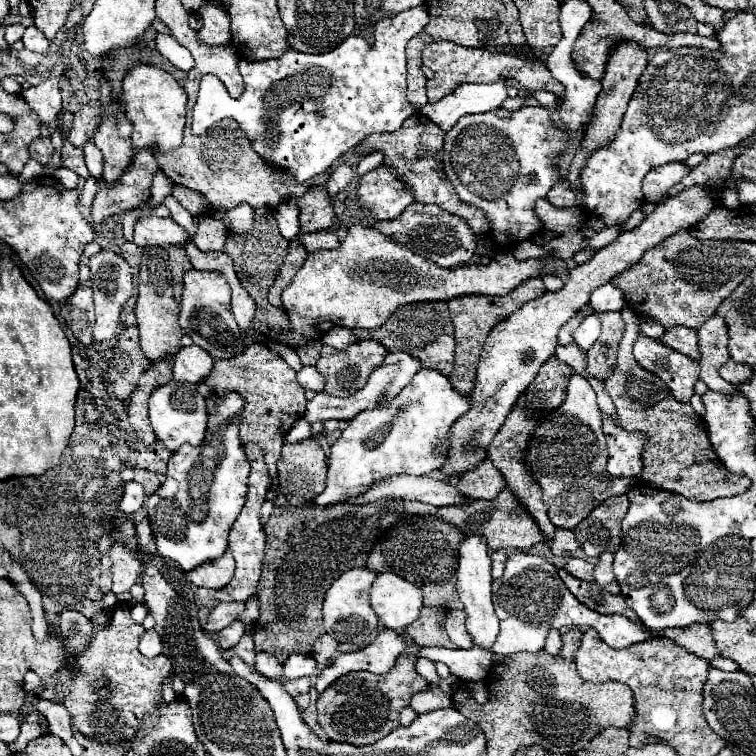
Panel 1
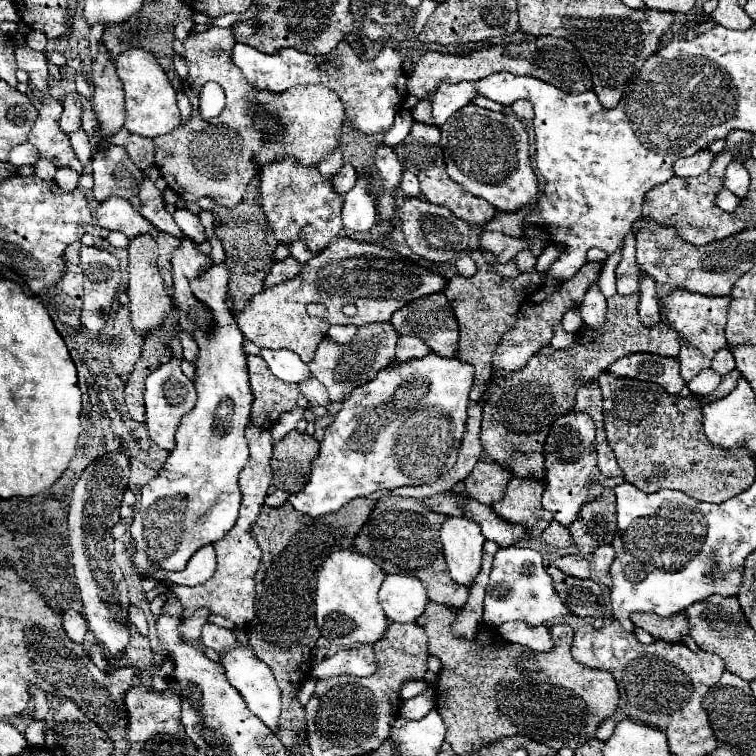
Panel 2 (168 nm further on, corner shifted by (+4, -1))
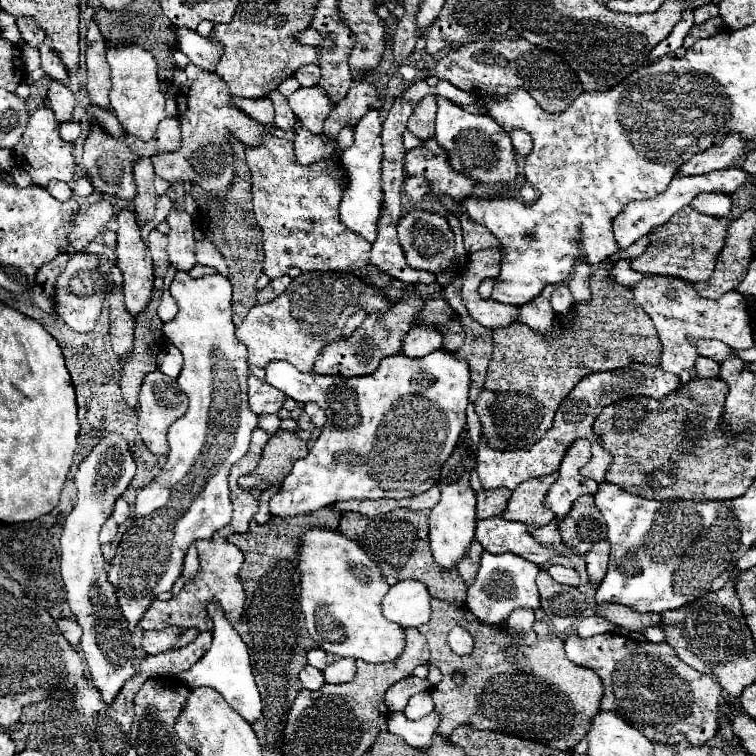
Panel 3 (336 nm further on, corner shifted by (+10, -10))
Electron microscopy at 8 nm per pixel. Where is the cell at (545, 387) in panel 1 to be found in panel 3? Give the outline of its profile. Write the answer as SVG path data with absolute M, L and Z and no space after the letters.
M597 266L591 274L591 300L585 304L573 304L567 314L555 314L553 332L549 336L543 336L519 322L493 330L493 358L489 360L483 390L475 400L475 410L483 426L483 440L493 448L531 446L547 434L557 406L581 378L593 372L623 368L633 362L659 366L659 352L661 344L657 342L653 322L649 322L649 316L641 310L641 306L637 306L633 292L617 282L611 282L609 270Z

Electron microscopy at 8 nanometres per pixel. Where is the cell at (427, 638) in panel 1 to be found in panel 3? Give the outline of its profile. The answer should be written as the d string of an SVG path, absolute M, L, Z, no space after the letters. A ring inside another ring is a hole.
M433 598L431 620L417 630L429 644L429 664L437 666L443 674L443 680L431 688L435 708L441 712L439 734L449 736L453 728L473 724L479 730L497 730L571 752L585 736L585 730L589 730L589 718L599 710L603 694L601 678L591 668L577 666L565 656L563 640L551 634L547 622L535 620L537 642L529 646L513 638L505 622L483 624L465 606ZM453 626L461 626L473 634L475 648L469 656L457 656L449 650L447 634ZM453 670L465 672L461 686L453 682Z

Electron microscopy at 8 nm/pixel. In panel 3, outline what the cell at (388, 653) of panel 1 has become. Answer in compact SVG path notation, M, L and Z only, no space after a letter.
M341 658L341 660L335 660L331 664L327 664L327 668L323 670L325 674L325 680L329 684L343 684L343 682L349 682L355 674L355 660L353 658Z

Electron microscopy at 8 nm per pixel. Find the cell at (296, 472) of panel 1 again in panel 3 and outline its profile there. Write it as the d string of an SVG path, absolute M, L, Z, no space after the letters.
M277 430L263 448L261 462L253 474L241 476L239 484L253 496L259 496L267 486L281 486L293 464L309 452L307 444L289 430Z

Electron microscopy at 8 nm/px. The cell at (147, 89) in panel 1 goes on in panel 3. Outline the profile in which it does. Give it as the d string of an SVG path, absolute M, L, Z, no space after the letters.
M141 46L109 48L107 62L111 68L111 110L127 134L133 134L141 140L151 140L157 132L157 124L165 118L165 96L159 88L157 62L153 54Z

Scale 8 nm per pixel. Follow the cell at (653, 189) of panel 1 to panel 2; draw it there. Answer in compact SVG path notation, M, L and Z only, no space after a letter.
M707 149L705 151L697 151L695 155L691 157L683 157L683 159L677 159L673 163L673 171L677 177L695 177L695 175L703 175L711 163L713 163L713 153L709 153Z

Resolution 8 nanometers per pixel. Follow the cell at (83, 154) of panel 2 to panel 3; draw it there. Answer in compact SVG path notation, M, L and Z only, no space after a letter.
M65 122L61 124L61 136L67 138L69 142L75 142L81 136L81 126L75 122Z

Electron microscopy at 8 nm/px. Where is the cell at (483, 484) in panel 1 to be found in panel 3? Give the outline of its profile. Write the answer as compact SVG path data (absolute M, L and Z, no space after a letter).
M506 488L481 490L477 494L477 518L485 520L485 518L501 516L501 512L507 508L511 495L512 491Z

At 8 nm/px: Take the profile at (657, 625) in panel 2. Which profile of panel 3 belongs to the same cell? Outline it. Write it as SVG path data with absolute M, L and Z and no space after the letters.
M613 602L597 604L597 614L629 632L641 632L643 628L657 626L661 622L659 614L649 614L649 612L641 614L641 612L631 610L629 606L621 606L621 604L613 604Z

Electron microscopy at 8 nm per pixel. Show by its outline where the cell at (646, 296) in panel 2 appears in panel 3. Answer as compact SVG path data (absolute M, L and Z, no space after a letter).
M617 258L615 264L613 264L613 278L615 278L619 284L631 288L633 282L639 282L643 276L631 268L631 260Z

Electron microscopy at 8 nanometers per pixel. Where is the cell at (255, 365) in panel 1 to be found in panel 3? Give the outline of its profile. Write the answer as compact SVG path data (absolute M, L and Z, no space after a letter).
M253 374L249 376L249 408L255 414L275 414L285 400L285 394L281 390L275 390L273 386L261 382Z

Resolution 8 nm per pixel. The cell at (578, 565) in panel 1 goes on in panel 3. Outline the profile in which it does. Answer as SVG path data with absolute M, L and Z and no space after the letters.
M549 566L547 572L561 584L567 586L579 586L579 574L573 568L565 568L565 566Z

